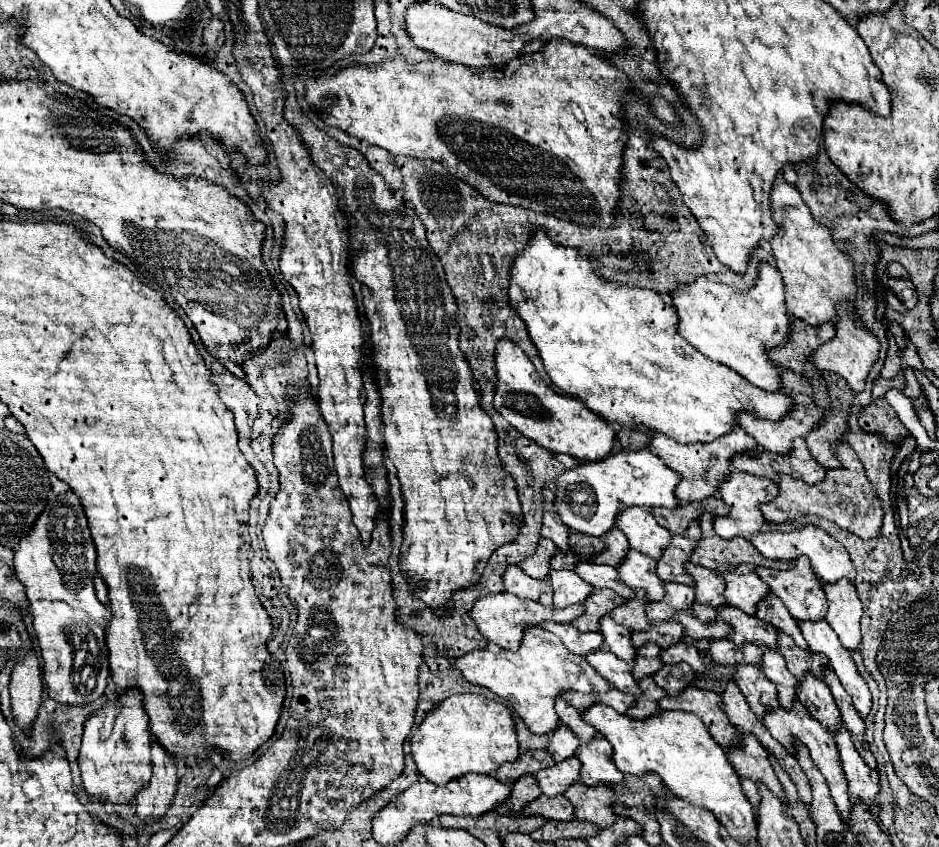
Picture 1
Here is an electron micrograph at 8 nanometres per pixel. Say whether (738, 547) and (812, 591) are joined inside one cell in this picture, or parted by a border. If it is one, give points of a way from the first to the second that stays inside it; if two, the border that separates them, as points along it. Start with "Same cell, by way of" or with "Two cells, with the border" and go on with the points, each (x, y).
Two cells, with the border (755, 566), (788, 570), (793, 567), (792, 561)

